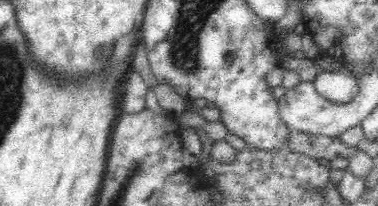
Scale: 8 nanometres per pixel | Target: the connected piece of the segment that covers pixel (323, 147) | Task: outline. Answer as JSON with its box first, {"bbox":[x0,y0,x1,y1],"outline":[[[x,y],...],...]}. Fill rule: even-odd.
{"bbox":[285,130,355,161],"outline":[[[289,130],[285,146],[293,152],[330,161],[343,157],[350,159],[355,154],[355,147],[343,143],[339,136],[315,136],[298,130]]]}

